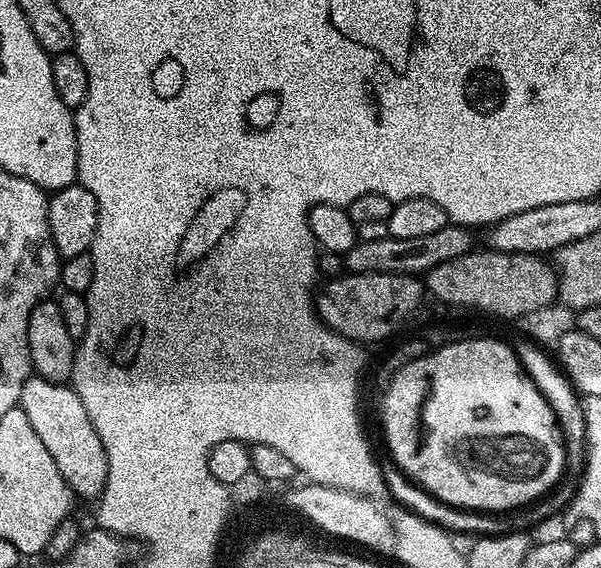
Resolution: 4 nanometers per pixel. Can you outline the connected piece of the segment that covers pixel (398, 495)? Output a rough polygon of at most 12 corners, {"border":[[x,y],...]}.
{"border":[[397,466],[382,468],[401,507],[451,533],[529,533],[572,499],[558,486],[504,512],[443,504]]}

